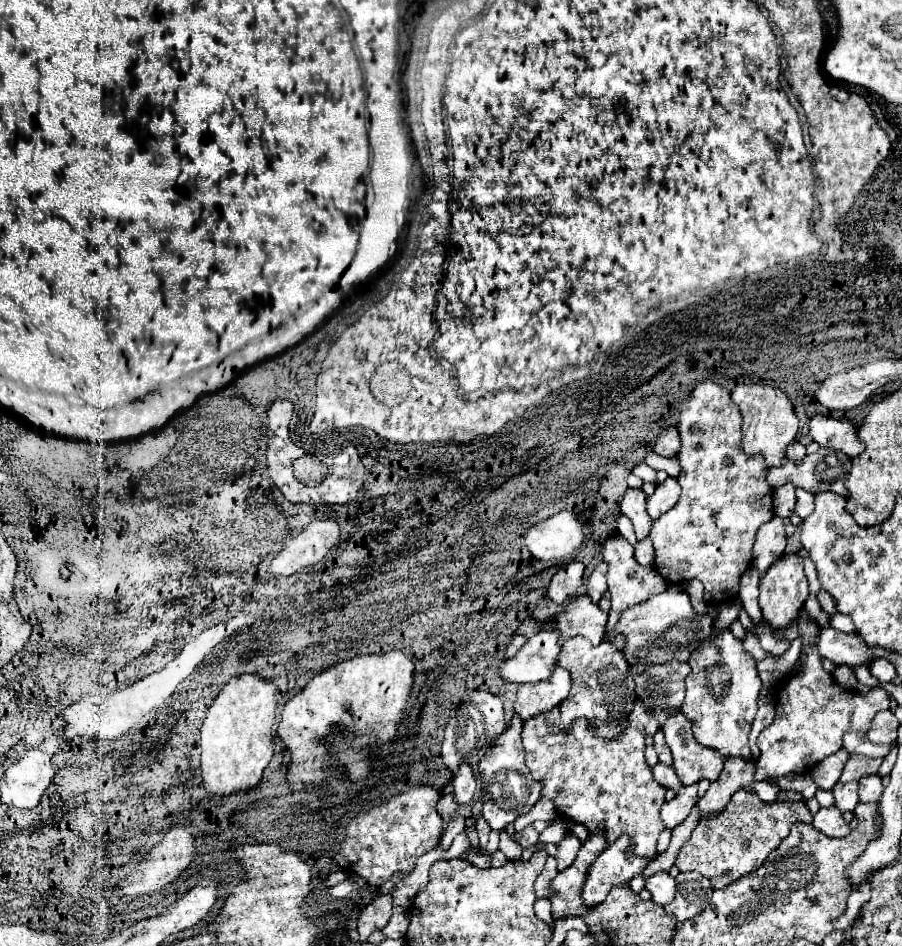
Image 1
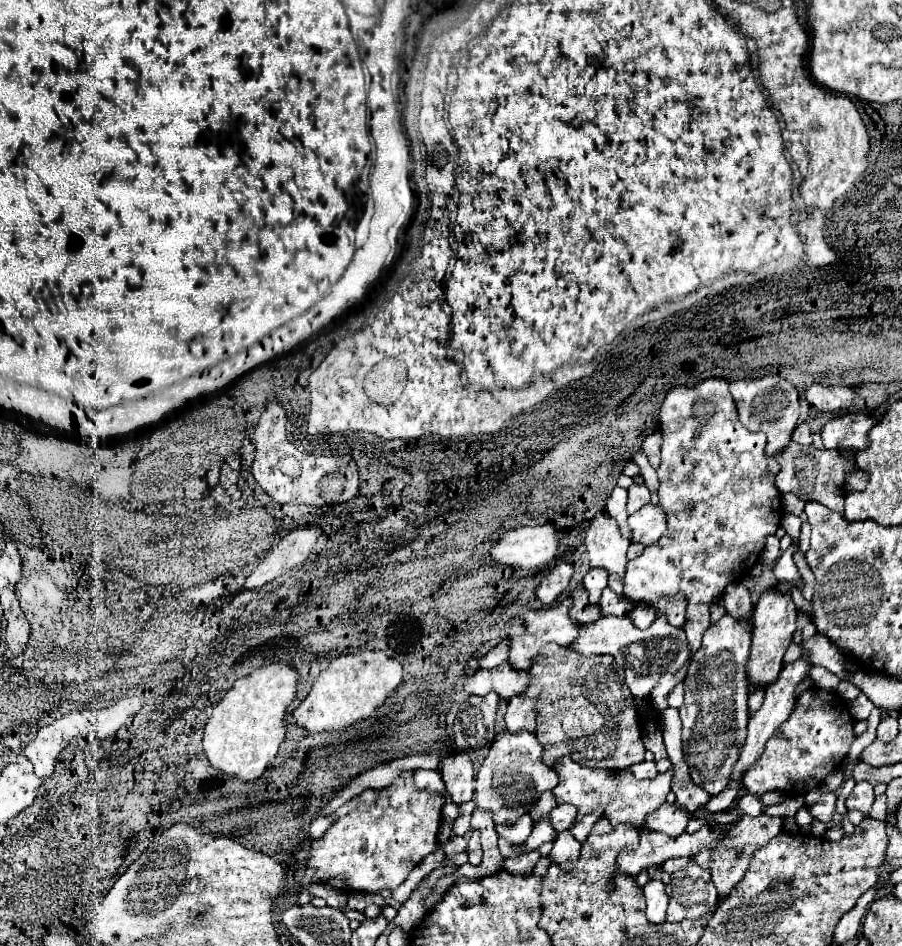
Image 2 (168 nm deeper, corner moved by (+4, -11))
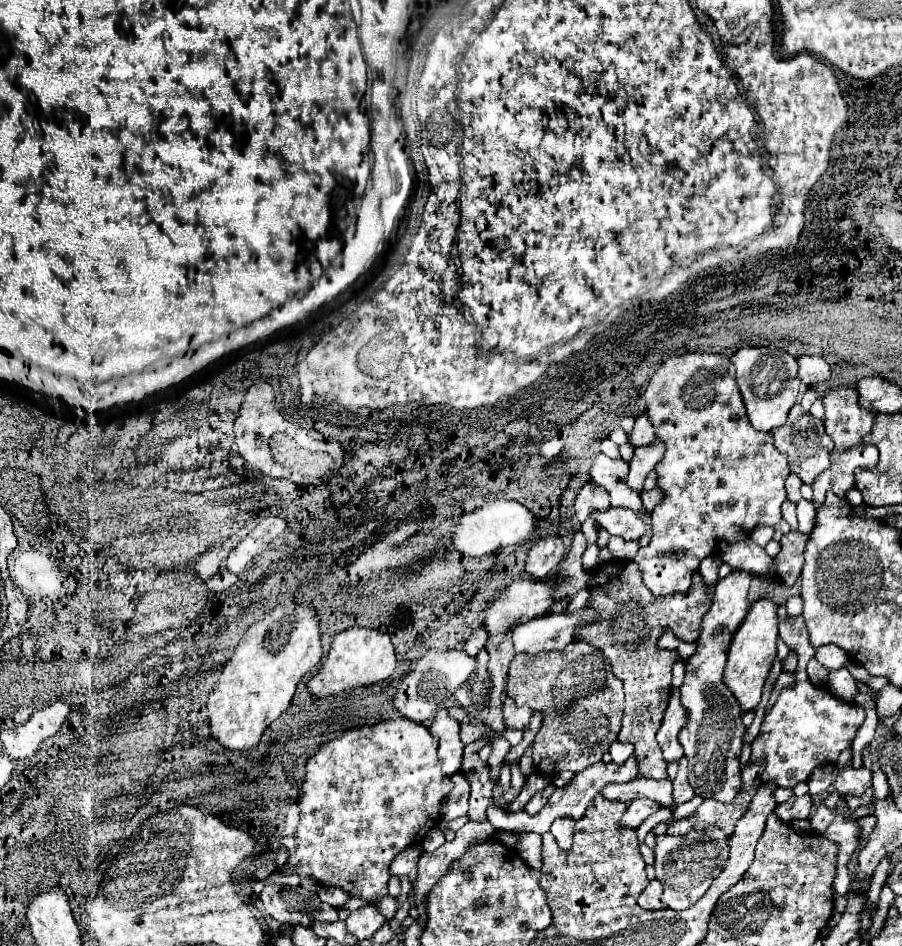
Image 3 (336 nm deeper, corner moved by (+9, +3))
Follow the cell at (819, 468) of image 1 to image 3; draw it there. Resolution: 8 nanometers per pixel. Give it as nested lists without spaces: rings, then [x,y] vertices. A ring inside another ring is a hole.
[[[796,403],[790,409],[790,415],[788,415],[786,425],[774,429],[772,435],[774,435],[774,447],[778,451],[784,451],[788,455],[790,471],[796,473],[806,485],[812,485],[814,477],[818,477],[824,469],[830,467],[830,451],[832,451],[834,445],[830,441],[830,437],[826,435],[822,421],[818,417],[810,415],[810,413],[804,413],[800,403]]]

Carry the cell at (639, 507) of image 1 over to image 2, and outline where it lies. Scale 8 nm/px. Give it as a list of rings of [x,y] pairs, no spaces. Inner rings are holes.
[[[633,483],[633,485],[629,487],[627,513],[633,515],[633,513],[637,513],[637,511],[639,511],[643,505],[647,505],[647,503],[649,503],[649,489],[645,487],[645,483],[641,483],[641,485]]]

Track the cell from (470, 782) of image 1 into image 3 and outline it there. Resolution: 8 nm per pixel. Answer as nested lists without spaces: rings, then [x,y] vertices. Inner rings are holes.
[[[440,707],[432,719],[432,725],[428,729],[432,735],[440,737],[440,749],[438,755],[442,757],[442,767],[448,775],[454,775],[460,771],[462,763],[462,741],[460,741],[460,723],[448,715],[446,707]]]

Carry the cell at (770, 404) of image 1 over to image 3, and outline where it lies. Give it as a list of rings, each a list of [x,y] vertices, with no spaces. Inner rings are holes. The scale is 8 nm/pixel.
[[[744,345],[730,357],[730,361],[736,367],[736,381],[738,381],[742,399],[746,403],[752,427],[758,431],[772,431],[784,425],[788,419],[790,407],[798,401],[798,391],[800,391],[796,359],[782,349]]]

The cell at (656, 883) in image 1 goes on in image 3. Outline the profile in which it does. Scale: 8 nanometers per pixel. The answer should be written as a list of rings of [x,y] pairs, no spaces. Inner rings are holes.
[[[656,879],[656,881],[650,881],[650,885],[644,889],[644,893],[640,895],[638,899],[638,905],[646,911],[656,911],[656,909],[666,909],[666,905],[662,903],[660,899],[662,895],[662,883]]]

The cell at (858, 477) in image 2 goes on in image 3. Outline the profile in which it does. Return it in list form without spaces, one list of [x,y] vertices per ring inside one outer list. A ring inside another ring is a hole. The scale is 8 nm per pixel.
[[[840,385],[840,387],[834,387],[834,389],[826,389],[822,401],[824,401],[824,407],[826,407],[822,421],[824,421],[826,433],[834,441],[834,449],[832,449],[832,455],[830,455],[832,467],[828,471],[824,471],[822,475],[818,475],[812,483],[812,489],[814,489],[812,503],[814,503],[816,509],[820,509],[824,505],[826,493],[834,493],[836,497],[844,499],[846,493],[856,487],[856,479],[854,479],[856,467],[874,467],[878,463],[878,449],[864,443],[864,435],[874,427],[876,413],[874,413],[874,409],[860,407],[856,387]]]

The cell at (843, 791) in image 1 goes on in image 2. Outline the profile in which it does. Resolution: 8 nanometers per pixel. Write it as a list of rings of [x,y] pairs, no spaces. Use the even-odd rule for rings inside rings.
[[[829,791],[829,793],[823,793],[819,797],[819,801],[813,807],[809,807],[809,811],[815,819],[819,819],[823,823],[831,823],[833,815],[835,815],[835,803],[837,803],[837,793]]]

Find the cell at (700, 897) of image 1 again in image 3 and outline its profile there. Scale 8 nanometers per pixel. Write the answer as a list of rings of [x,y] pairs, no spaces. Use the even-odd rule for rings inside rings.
[[[710,827],[708,831],[690,831],[682,837],[658,835],[654,847],[654,867],[656,879],[664,885],[662,901],[676,911],[688,909],[698,901],[710,883],[720,875],[728,859],[728,835],[720,827]]]

